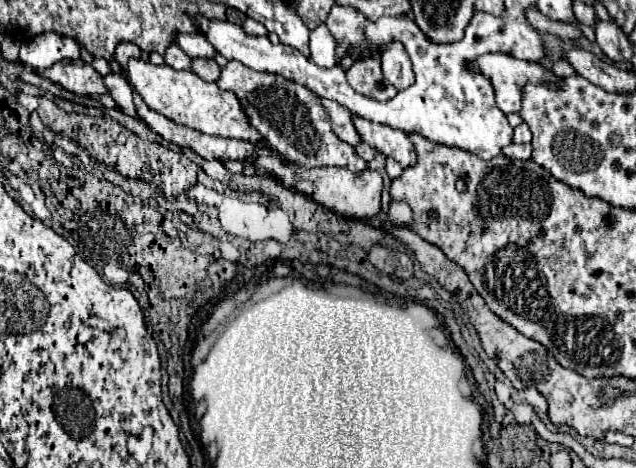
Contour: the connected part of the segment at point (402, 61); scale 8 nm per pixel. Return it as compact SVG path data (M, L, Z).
M393 42L381 54L381 66L385 80L391 82L397 90L405 90L413 84L413 70L409 64L409 56L405 56L405 48L401 48L401 44Z

